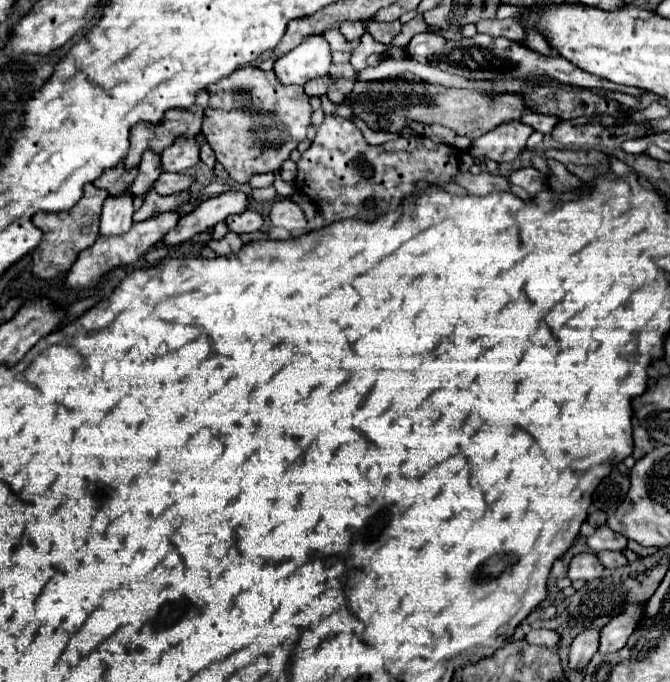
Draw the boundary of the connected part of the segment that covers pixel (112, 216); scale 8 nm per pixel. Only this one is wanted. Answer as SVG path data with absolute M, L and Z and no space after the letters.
M127 191L123 197L109 197L105 203L103 203L103 211L101 211L101 237L119 237L119 235L125 235L133 221L131 221L131 215L133 215L133 197L131 193Z

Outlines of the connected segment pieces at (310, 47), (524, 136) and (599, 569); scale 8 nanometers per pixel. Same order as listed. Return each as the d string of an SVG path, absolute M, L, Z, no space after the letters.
M313 35L307 41L303 41L299 47L295 47L293 51L285 53L283 57L279 57L275 61L275 75L277 75L279 83L283 83L283 85L301 85L303 87L311 79L327 75L329 73L329 67L331 67L329 45L327 45L327 41L321 35Z
M509 121L471 141L471 147L465 149L465 153L475 159L493 159L497 163L509 163L519 157L531 133L531 127L519 121Z
M579 553L571 559L569 563L569 573L567 577L571 581L575 579L583 579L583 581L593 581L597 577L601 577L603 573L603 565L599 563L599 559L595 557L595 553Z

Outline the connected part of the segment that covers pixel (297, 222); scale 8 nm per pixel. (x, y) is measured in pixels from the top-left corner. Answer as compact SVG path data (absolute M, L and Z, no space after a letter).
M279 199L273 203L271 213L269 213L269 221L273 227L283 227L287 231L297 231L297 229L307 227L301 207L297 207L289 199Z

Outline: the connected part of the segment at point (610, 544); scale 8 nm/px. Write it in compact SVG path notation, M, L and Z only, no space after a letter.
M601 525L595 529L595 533L591 537L587 537L587 545L593 551L603 551L603 549L621 551L621 549L625 549L627 539L615 531L611 531L607 525Z

